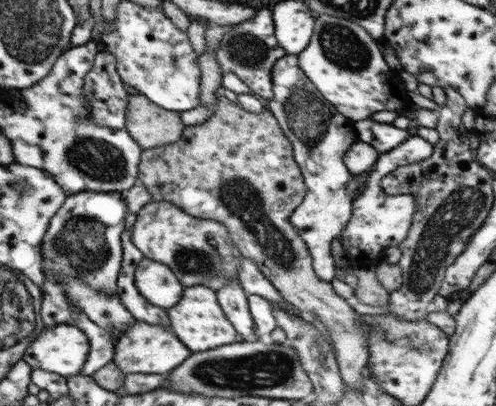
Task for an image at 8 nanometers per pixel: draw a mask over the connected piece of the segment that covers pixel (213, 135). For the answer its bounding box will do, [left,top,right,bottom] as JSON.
[138,95,369,390]

